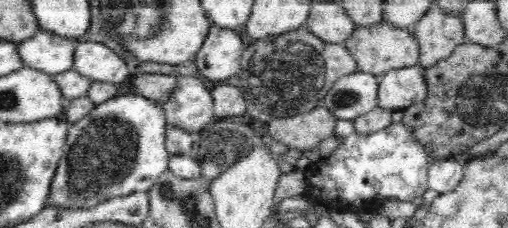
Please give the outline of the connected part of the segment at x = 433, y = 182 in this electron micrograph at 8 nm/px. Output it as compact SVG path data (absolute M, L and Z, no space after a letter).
M453 158L432 161L427 170L427 187L439 195L444 195L455 190L462 178L463 166Z

